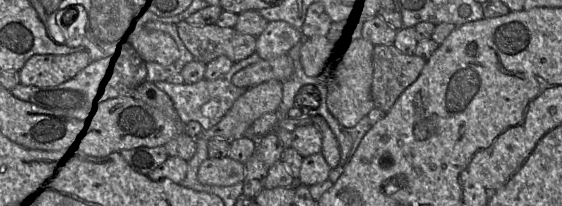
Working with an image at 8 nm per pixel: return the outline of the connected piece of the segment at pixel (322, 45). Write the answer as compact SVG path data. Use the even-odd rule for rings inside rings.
M327 37L304 38L300 45L300 62L308 76L324 75L340 64L340 49Z

